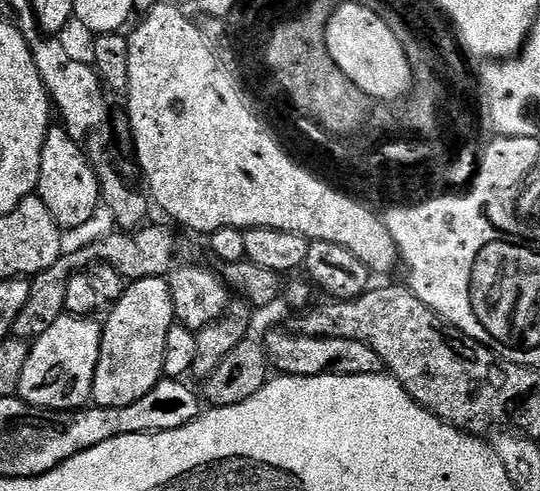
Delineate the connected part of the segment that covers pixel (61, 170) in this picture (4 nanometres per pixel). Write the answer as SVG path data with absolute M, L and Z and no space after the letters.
M50 126L47 133L35 195L43 201L43 205L47 205L47 213L55 217L58 227L66 232L87 226L97 206L102 206L101 182L97 179L97 170L93 168L85 150L70 137L64 126Z

